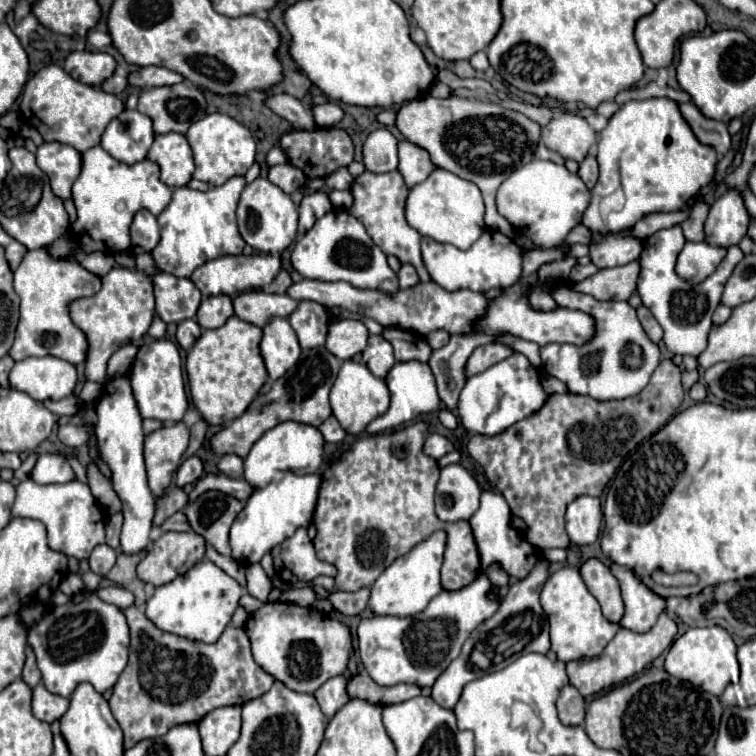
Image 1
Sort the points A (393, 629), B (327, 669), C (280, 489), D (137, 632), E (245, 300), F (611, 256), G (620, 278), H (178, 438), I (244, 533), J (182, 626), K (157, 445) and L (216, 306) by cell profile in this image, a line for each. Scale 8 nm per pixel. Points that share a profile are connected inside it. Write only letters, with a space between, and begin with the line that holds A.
A
B
C I
D
E
F
G
H K
J
L

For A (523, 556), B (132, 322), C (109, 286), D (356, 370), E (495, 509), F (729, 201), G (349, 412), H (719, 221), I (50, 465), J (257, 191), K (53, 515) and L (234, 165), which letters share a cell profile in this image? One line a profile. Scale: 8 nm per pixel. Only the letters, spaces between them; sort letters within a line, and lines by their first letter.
A E
B C
D G
F H
I
J
K
L

